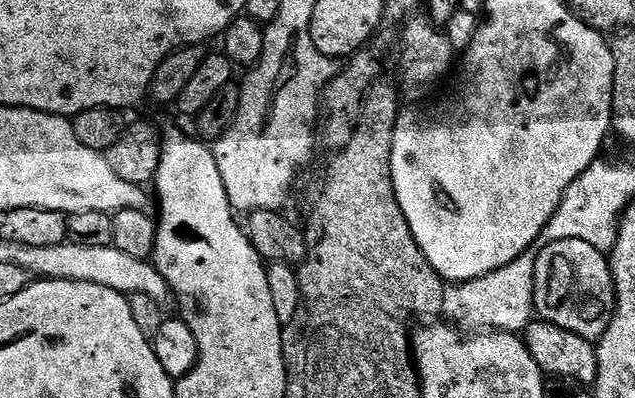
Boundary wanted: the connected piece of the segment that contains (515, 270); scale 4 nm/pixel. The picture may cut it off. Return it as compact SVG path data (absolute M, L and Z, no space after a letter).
M528 252L517 260L513 260L505 268L497 268L485 276L475 278L471 282L460 282L446 287L441 301L447 305L447 314L456 327L468 326L471 332L502 332L519 334L526 331L527 325L536 317L535 308L535 260L536 255Z

